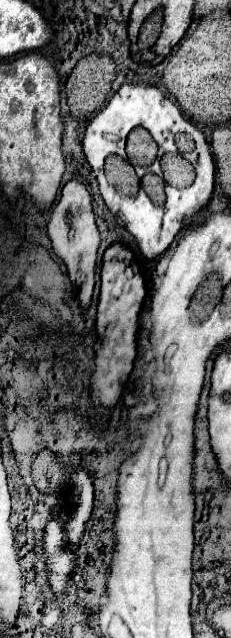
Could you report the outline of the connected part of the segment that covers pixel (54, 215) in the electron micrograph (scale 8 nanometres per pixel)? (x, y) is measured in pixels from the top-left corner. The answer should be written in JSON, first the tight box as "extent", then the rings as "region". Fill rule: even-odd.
{"extent":[48,179,100,307],"region":[[[70,179],[62,191],[60,201],[50,209],[48,213],[48,237],[52,241],[54,253],[66,263],[70,281],[78,287],[78,295],[82,299],[82,305],[88,307],[94,291],[94,273],[96,273],[96,253],[100,245],[100,235],[92,211],[92,197],[86,189],[86,185],[78,179]]]}

